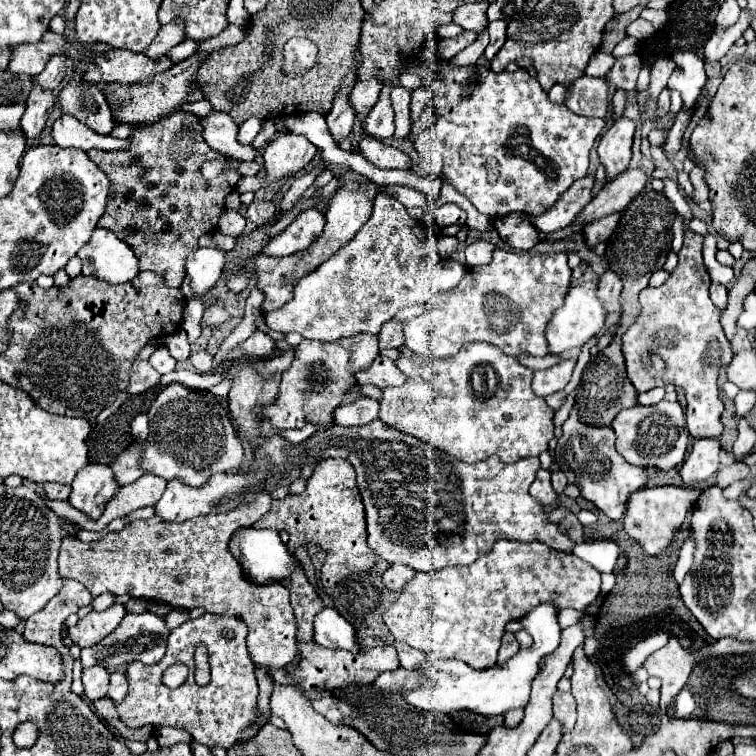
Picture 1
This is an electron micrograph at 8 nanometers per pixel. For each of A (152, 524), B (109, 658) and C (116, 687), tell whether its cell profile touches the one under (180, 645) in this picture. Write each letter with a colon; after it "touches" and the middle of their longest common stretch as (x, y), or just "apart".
A: touches (246, 631)
B: touches (159, 660)
C: touches (127, 690)

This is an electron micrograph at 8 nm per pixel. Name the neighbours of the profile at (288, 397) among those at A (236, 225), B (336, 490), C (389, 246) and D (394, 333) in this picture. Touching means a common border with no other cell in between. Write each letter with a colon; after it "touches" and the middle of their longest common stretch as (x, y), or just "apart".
A: apart
B: apart
C: touches (341, 338)
D: touches (377, 342)

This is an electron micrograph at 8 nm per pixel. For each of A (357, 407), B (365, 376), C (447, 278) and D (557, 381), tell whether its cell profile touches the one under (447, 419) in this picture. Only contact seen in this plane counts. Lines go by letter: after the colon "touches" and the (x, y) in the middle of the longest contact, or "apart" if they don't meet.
A: touches (379, 409)
B: touches (402, 372)
C: touches (461, 347)
D: touches (532, 389)

